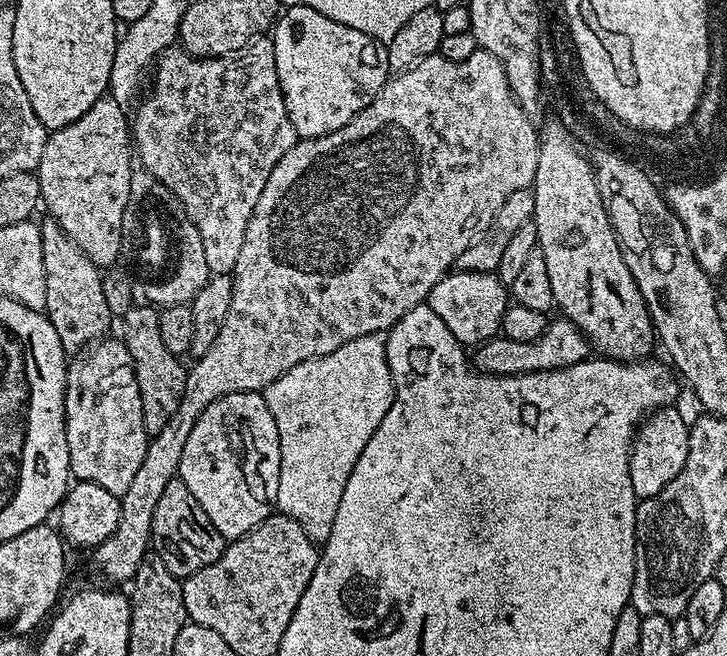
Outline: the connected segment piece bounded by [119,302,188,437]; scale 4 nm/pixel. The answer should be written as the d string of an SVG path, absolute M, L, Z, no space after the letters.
M147 302L137 303L122 318L124 324L120 328L126 350L130 350L130 358L134 366L134 374L138 378L138 390L142 394L142 422L149 437L156 436L166 422L178 410L178 402L182 402L182 390L186 390L188 368L180 365L181 357L166 350L159 330L160 312Z

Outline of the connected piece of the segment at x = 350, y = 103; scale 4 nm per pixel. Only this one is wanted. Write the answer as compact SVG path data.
M310 6L284 8L270 35L286 114L297 137L305 140L346 126L390 78L387 43L342 26Z

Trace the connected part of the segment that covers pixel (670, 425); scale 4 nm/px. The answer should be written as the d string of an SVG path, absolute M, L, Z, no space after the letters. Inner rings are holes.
M665 406L656 409L637 428L630 453L630 486L634 486L637 501L658 494L667 484L674 482L678 474L682 474L690 446L689 427L686 422L682 422L675 406Z

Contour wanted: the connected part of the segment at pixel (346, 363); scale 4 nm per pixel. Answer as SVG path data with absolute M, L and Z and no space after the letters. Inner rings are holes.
M382 332L362 334L362 338L354 338L354 342L346 342L330 354L290 366L262 393L280 435L275 511L294 518L311 540L330 538L350 470L354 470L354 462L366 450L366 442L370 442L396 397L390 362L386 360L387 341Z

